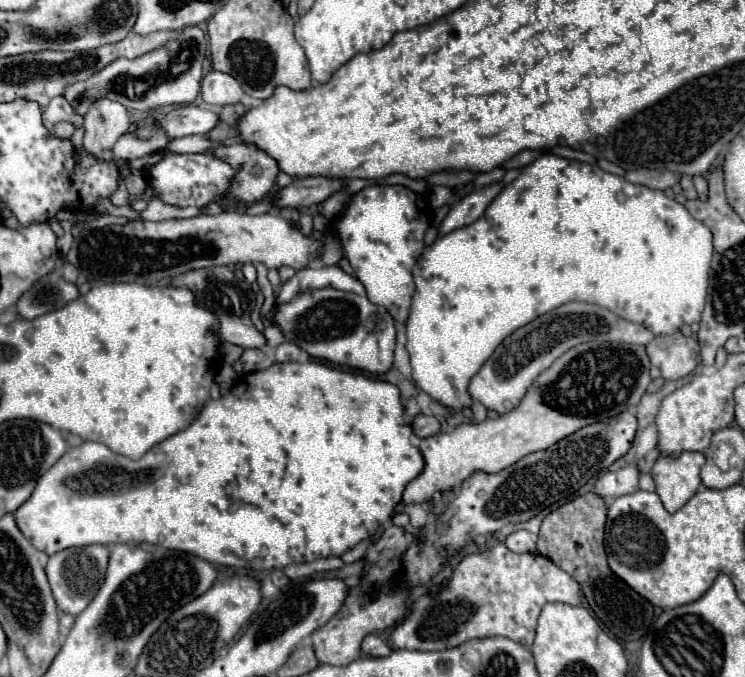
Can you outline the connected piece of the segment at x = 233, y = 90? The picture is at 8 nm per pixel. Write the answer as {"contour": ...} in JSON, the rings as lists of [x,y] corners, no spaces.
{"contour":[[[211,70],[201,82],[201,96],[211,106],[225,106],[237,104],[243,96],[243,90],[239,82],[231,78],[231,74]]]}

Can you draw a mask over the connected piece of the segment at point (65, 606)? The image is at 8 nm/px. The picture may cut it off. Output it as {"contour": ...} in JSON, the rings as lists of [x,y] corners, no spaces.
{"contour":[[[101,544],[67,548],[67,550],[61,550],[53,556],[49,556],[47,578],[49,578],[51,590],[53,590],[55,602],[63,612],[67,612],[71,616],[77,616],[79,612],[85,610],[85,606],[93,600],[99,586],[103,584],[105,570],[107,570],[107,560],[109,560],[109,548],[101,546]]]}

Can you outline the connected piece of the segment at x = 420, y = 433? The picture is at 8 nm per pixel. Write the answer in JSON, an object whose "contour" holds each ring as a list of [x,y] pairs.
{"contour":[[[419,414],[415,416],[415,420],[411,422],[411,428],[413,428],[413,434],[417,438],[429,438],[431,434],[437,434],[439,432],[439,422],[433,418],[433,416],[425,416],[425,414]]]}

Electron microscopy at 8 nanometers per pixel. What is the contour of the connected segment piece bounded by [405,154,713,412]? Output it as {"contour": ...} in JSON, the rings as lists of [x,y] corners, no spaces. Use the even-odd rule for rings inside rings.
{"contour":[[[543,154],[535,162],[525,166],[521,170],[521,174],[501,190],[501,194],[491,202],[491,206],[485,210],[485,214],[477,222],[439,236],[419,256],[419,260],[413,268],[413,280],[415,280],[413,304],[411,304],[407,324],[405,324],[405,328],[407,328],[405,350],[409,352],[409,360],[411,360],[411,368],[413,368],[411,380],[417,388],[427,392],[439,404],[447,406],[455,412],[461,412],[463,408],[469,408],[473,402],[473,398],[467,394],[467,382],[471,382],[471,374],[479,372],[479,366],[483,366],[483,362],[487,362],[487,358],[495,352],[495,346],[499,346],[499,342],[503,342],[503,338],[507,338],[507,334],[513,334],[519,326],[525,326],[527,322],[533,322],[537,316],[547,314],[547,312],[555,310],[557,306],[571,302],[571,300],[581,300],[581,302],[609,308],[611,312],[619,314],[621,318],[625,318],[629,322],[643,324],[653,334],[673,334],[683,322],[693,324],[693,322],[701,320],[707,284],[709,284],[707,278],[709,278],[709,268],[711,268],[711,256],[713,256],[711,230],[705,224],[701,224],[699,220],[695,220],[685,210],[685,206],[667,198],[661,190],[631,184],[625,178],[609,174],[593,164],[567,160],[567,158],[561,158],[555,154]]]}

